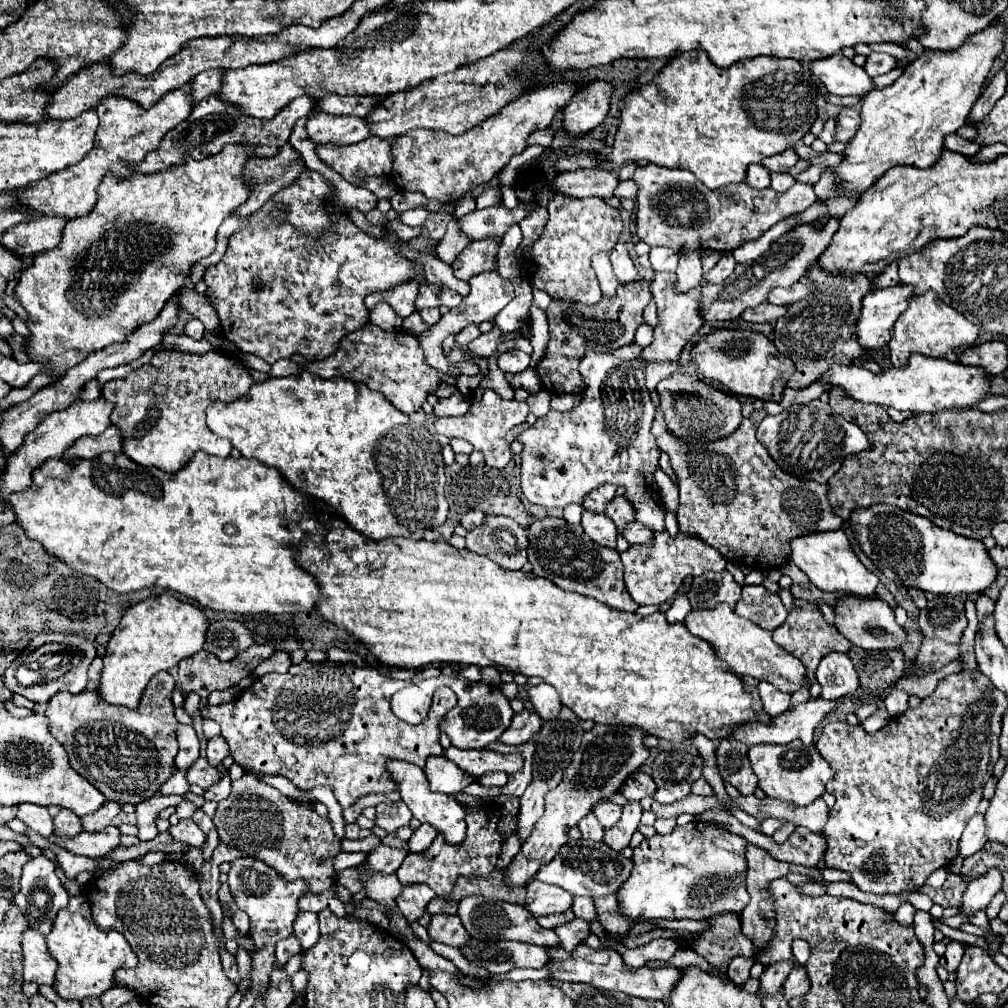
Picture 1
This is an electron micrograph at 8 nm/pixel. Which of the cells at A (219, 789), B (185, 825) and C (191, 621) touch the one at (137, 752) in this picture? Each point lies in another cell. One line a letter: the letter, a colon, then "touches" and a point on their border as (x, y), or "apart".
A: apart
B: apart
C: touches (123, 705)

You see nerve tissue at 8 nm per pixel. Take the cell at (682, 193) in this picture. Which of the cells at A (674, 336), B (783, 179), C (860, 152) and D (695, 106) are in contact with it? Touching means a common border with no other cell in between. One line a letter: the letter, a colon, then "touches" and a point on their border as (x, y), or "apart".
A: touches (713, 248)
B: touches (782, 191)
C: touches (815, 192)
D: touches (693, 174)

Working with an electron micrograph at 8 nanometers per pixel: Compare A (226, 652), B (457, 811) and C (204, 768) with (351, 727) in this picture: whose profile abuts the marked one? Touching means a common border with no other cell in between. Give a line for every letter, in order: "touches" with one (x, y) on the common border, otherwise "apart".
A: apart
B: touches (401, 760)
C: apart

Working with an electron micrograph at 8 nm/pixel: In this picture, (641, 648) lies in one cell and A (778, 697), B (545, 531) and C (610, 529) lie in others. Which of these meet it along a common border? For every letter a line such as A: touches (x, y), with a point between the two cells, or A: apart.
A: touches (762, 704)
B: touches (581, 594)
C: apart

